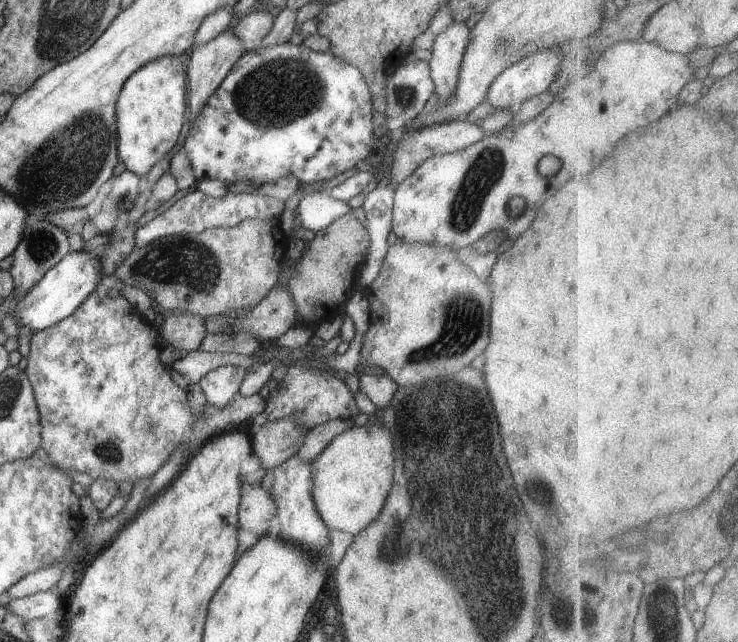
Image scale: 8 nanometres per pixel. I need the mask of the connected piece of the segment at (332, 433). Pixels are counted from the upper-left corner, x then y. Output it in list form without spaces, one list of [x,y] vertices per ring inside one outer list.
[[[338,418],[312,427],[298,448],[297,454],[300,454],[300,460],[313,462],[319,454],[324,452],[324,448],[332,442],[333,438],[354,426],[354,419]]]

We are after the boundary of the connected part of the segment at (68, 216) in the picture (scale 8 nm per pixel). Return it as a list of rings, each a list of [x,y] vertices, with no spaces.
[[[99,198],[85,207],[50,212],[45,220],[50,222],[52,226],[57,226],[60,230],[65,230],[69,235],[80,235],[82,228],[86,226],[86,222],[90,222],[90,218],[94,218],[100,212],[100,207],[101,202]]]

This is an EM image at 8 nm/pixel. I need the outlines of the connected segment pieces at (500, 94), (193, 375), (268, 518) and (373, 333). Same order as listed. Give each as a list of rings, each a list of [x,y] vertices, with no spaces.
[[[563,47],[560,49],[544,48],[544,50],[538,50],[538,52],[530,54],[530,56],[526,56],[524,60],[520,60],[520,62],[513,64],[510,68],[506,68],[490,84],[484,102],[487,102],[496,110],[510,108],[515,112],[518,111],[524,102],[530,100],[530,98],[537,94],[541,94],[545,90],[549,90],[550,84],[556,78],[556,74],[560,72],[562,51]]]
[[[202,349],[189,352],[170,366],[170,376],[182,390],[196,384],[210,371],[224,365],[242,366],[248,369],[256,361],[256,356],[239,355],[236,353],[211,353]]]
[[[258,484],[241,486],[241,499],[238,509],[238,557],[251,548],[260,537],[277,531],[280,518],[276,510],[276,502],[270,492]]]
[[[397,240],[394,246],[389,247],[380,274],[365,289],[364,295],[369,300],[370,328],[362,340],[361,362],[378,367],[398,387],[453,375],[466,366],[470,367],[470,362],[488,346],[492,286],[462,264],[455,250],[424,242]]]

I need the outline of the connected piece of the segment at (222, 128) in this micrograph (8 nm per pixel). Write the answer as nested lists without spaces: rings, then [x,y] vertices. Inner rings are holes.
[[[290,42],[284,44],[276,44],[272,48],[256,48],[256,50],[246,51],[232,67],[232,70],[224,77],[224,80],[219,84],[218,90],[213,92],[206,100],[200,116],[196,116],[194,124],[190,126],[186,138],[182,141],[184,152],[192,164],[194,170],[194,178],[200,183],[203,180],[214,180],[218,178],[226,185],[234,184],[238,180],[249,180],[256,184],[268,184],[275,182],[279,178],[292,175],[297,178],[299,184],[314,184],[323,182],[323,180],[331,180],[337,178],[342,172],[356,167],[356,164],[364,158],[372,154],[377,154],[380,142],[374,136],[373,122],[374,102],[371,92],[364,75],[356,66],[342,62],[338,56],[334,56],[329,52],[314,52],[306,46],[294,45]]]

